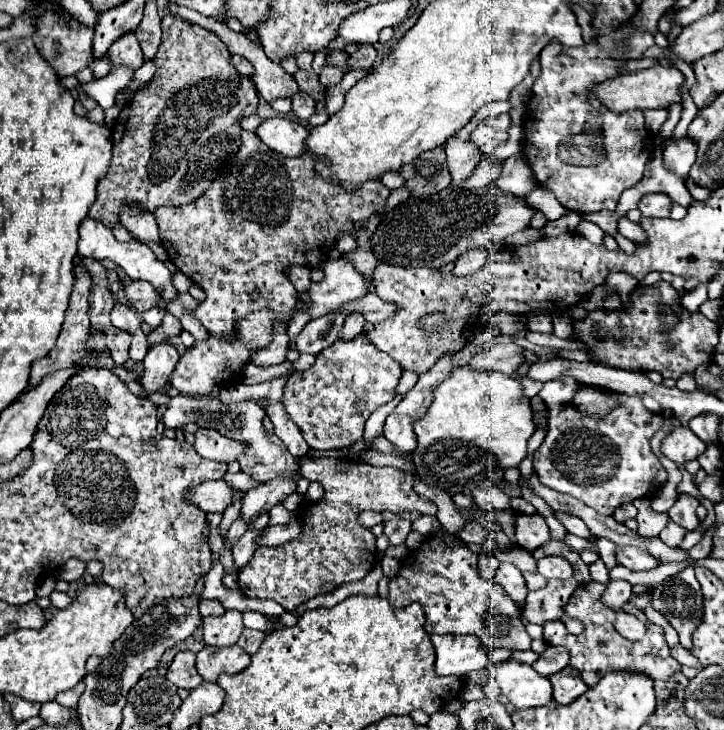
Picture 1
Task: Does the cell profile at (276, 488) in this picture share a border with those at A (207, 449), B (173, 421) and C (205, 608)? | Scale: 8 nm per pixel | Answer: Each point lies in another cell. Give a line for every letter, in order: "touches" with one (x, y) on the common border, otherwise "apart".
A: apart
B: touches (277, 477)
C: apart

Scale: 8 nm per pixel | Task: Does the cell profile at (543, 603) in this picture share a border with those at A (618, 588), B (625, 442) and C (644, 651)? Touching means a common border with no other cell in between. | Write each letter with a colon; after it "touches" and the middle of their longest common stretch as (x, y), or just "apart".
A: apart
B: apart
C: touches (570, 617)

